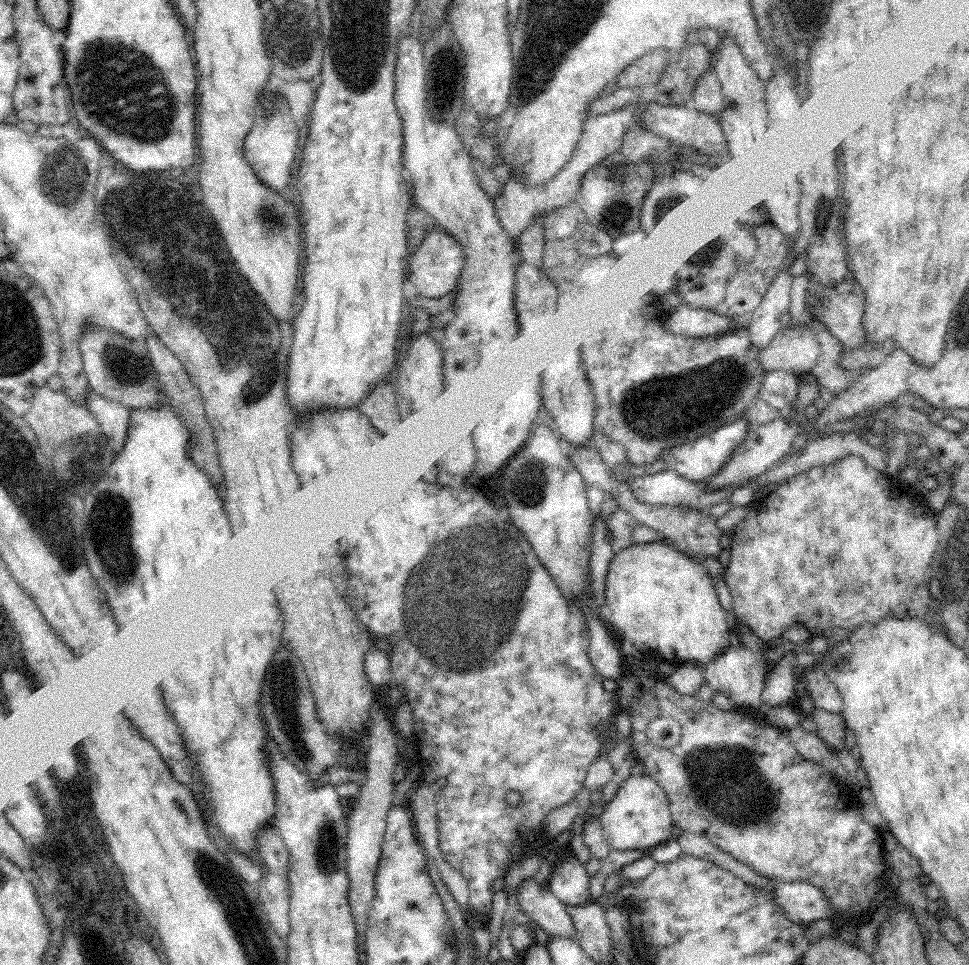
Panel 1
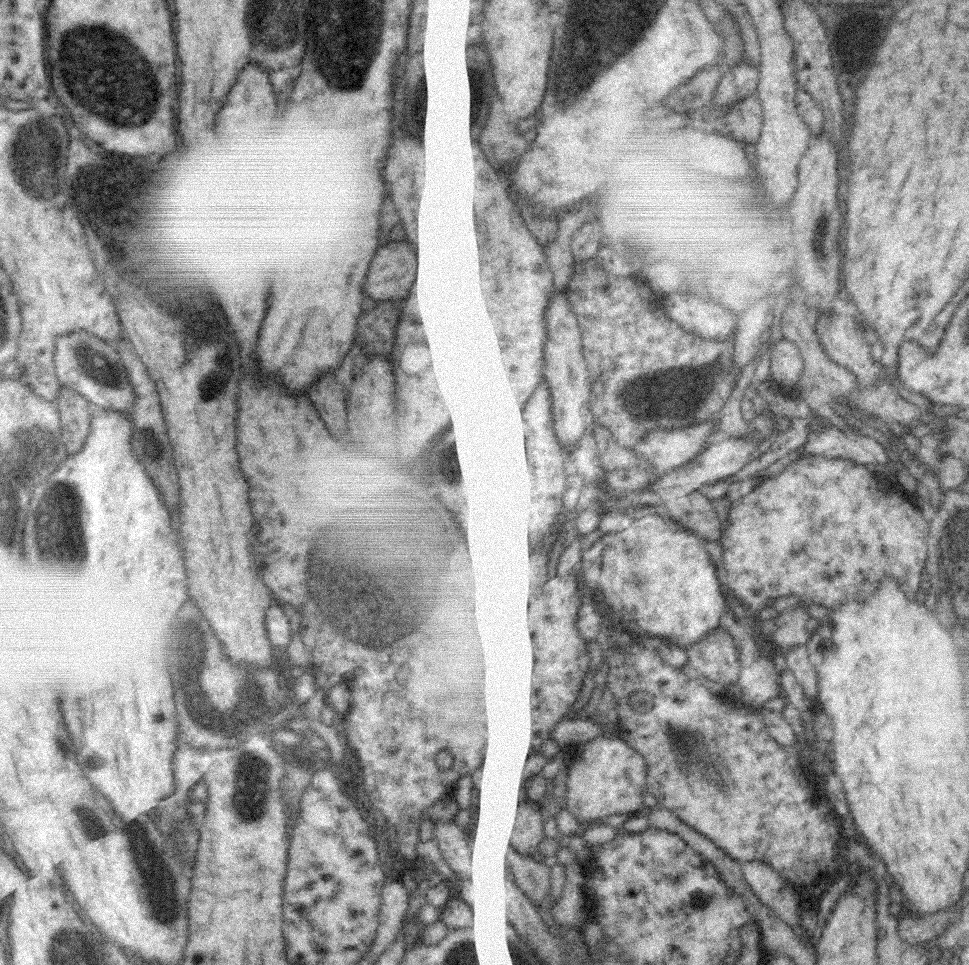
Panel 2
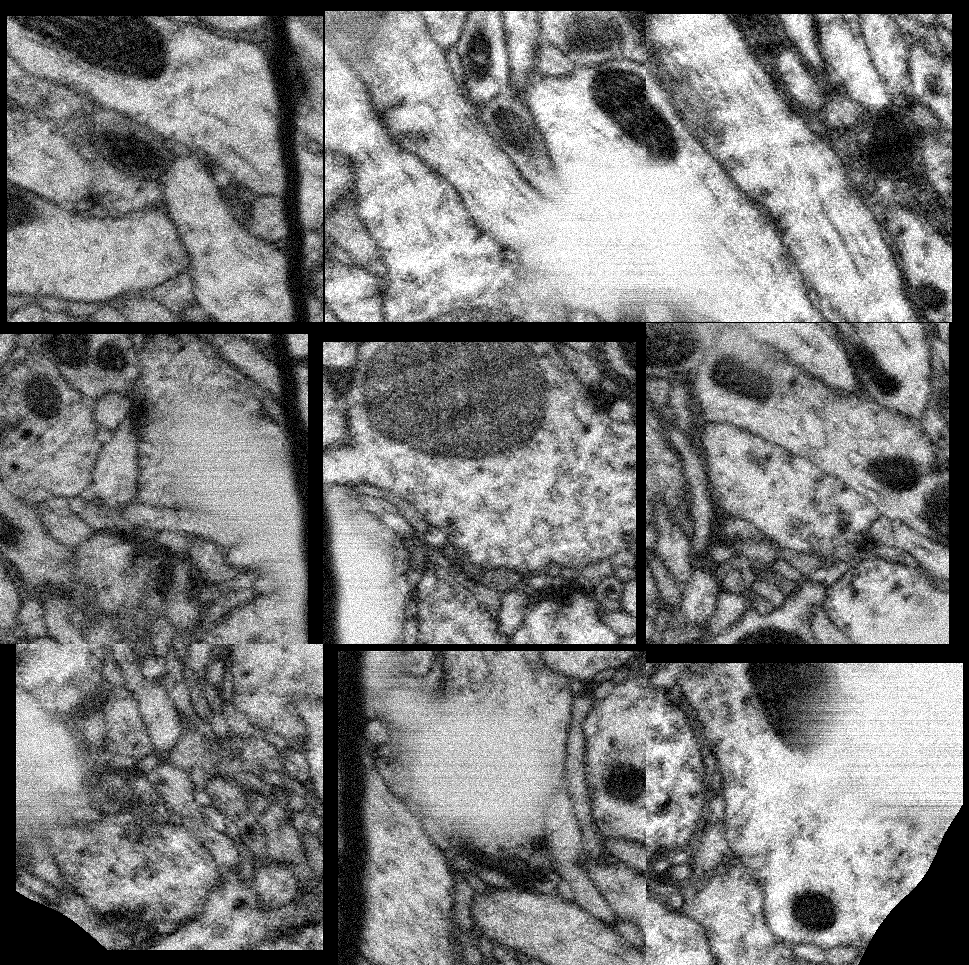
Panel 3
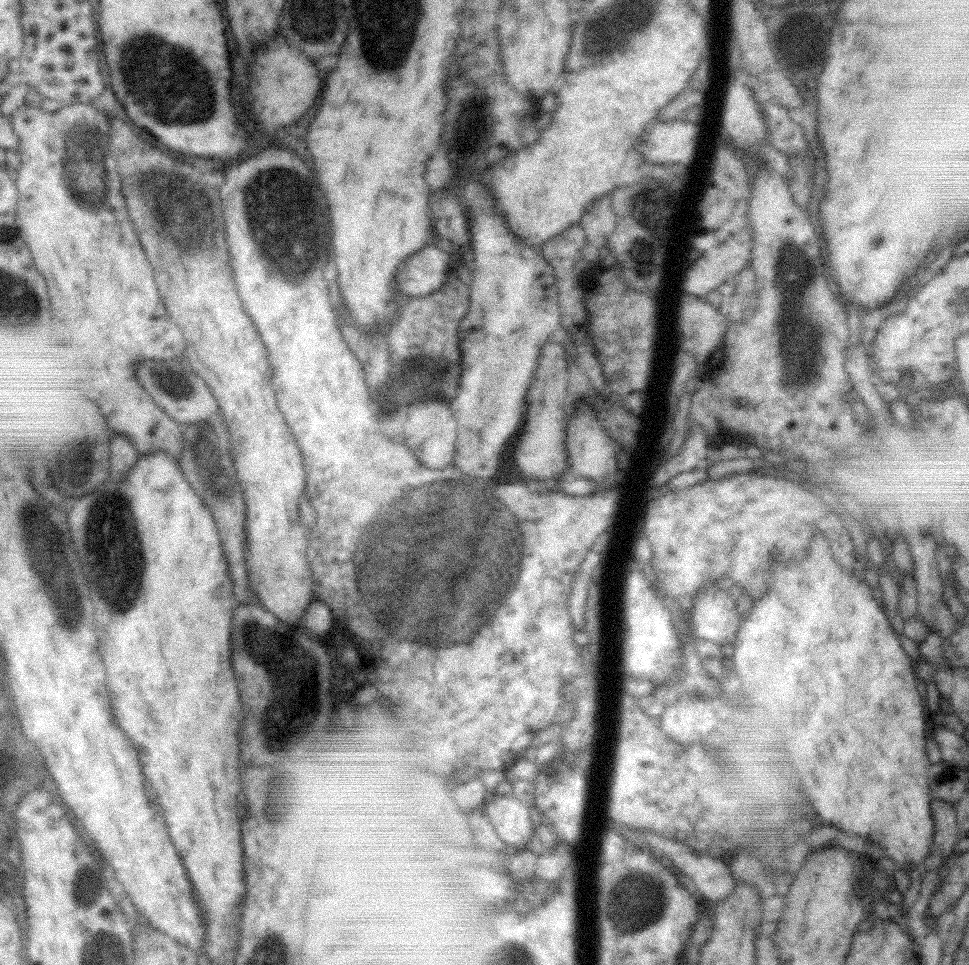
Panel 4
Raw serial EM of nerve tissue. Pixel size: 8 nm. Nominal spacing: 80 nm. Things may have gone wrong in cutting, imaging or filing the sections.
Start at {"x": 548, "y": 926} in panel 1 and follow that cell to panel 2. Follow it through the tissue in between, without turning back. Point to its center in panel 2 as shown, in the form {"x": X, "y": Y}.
{"x": 452, "y": 841}

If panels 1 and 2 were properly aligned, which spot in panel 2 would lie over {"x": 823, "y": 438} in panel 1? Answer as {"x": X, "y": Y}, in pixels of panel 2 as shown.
{"x": 821, "y": 428}

